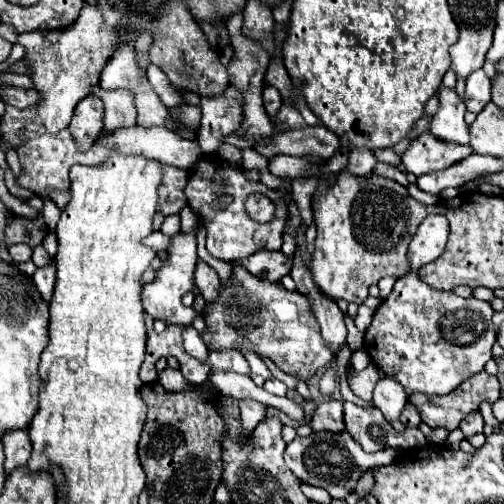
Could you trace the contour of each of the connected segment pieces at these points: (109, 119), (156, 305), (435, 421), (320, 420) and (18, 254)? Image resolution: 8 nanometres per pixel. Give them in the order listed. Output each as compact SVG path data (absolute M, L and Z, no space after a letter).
M92 88L89 94L102 96L106 106L104 116L104 130L118 130L136 124L136 106L134 106L134 92L132 90L112 90L106 92L102 88Z
M196 230L192 232L178 232L176 236L172 236L172 246L168 250L170 258L168 262L164 262L164 268L158 270L156 280L150 284L144 284L142 290L142 304L148 316L152 316L154 320L162 320L166 324L192 324L194 318L198 316L194 308L186 308L182 304L182 294L192 290L192 274L194 274L194 266L196 266Z
M482 370L476 376L468 378L464 384L460 384L460 388L456 388L448 396L418 396L418 394L414 394L408 400L418 408L420 416L422 416L422 422L426 422L430 428L446 428L448 432L452 432L452 430L458 428L458 424L464 420L464 416L468 416L468 412L480 410L482 402L494 404L498 398L500 398L498 378L490 376Z
M324 400L312 412L312 430L344 430L342 400Z
M12 244L8 248L8 252L10 252L10 256L12 256L14 262L26 262L26 260L30 260L33 249L27 244Z

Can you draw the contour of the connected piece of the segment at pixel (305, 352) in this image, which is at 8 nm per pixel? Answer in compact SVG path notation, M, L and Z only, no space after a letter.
M234 264L230 284L222 284L220 298L204 308L206 334L202 336L210 350L244 348L258 356L268 356L284 372L308 380L316 370L332 364L336 352L320 336L316 316L312 316L308 300L300 292L286 290L280 282L268 282L252 276Z

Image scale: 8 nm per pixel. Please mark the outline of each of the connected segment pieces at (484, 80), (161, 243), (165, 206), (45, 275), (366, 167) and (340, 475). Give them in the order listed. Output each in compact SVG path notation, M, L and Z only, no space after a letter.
M476 70L466 80L466 108L470 112L480 112L490 102L492 82L484 70Z
M157 231L142 240L142 243L148 247L154 248L156 251L163 251L171 244L171 238Z
M164 166L164 180L158 188L160 194L160 212L164 216L168 214L180 214L180 210L186 206L186 196L184 196L184 186L188 182L188 172L174 168L174 166Z
M48 266L48 268L38 268L32 276L40 296L44 302L50 302L52 300L52 294L54 294L54 284L56 284L56 268L54 266Z
M356 146L348 148L348 170L352 170L352 174L356 174L356 176L372 174L376 164L378 164L378 160L372 154L372 150L356 148Z
M312 432L310 436L302 438L296 436L284 452L284 460L288 464L288 468L306 484L310 486L318 486L330 492L332 498L336 500L344 500L348 494L354 494L354 488L360 480L360 476L372 468L378 466L386 466L390 462L394 462L398 450L390 448L390 450L382 450L382 452L374 452L368 454L364 452L348 432Z

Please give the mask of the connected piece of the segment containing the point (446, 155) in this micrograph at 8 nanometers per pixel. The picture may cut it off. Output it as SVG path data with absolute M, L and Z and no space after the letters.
M424 132L416 140L412 140L410 148L402 154L402 164L414 176L422 176L428 172L444 170L470 154L472 146L446 144L432 136L432 132Z

